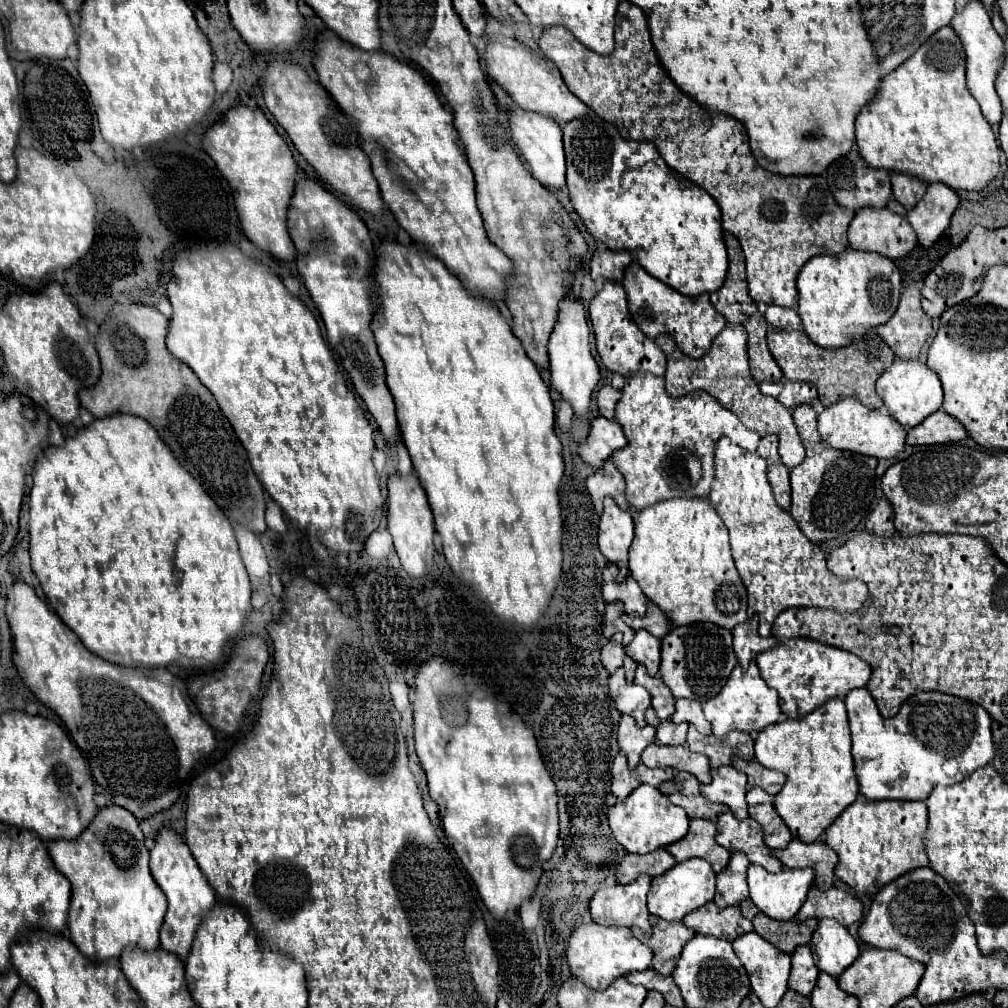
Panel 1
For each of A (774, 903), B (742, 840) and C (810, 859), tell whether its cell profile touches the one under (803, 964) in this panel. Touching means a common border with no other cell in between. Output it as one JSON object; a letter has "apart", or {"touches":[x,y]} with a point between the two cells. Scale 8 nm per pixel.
{"A":"apart","B":"apart","C":"apart"}

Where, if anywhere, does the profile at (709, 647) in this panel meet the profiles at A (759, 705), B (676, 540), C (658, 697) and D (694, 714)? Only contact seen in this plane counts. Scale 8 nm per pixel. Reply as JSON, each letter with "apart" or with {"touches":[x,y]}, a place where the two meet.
{"A":{"touches":[723,686]},"B":{"touches":[704,622]},"C":{"touches":[667,687]},"D":{"touches":[688,698]}}

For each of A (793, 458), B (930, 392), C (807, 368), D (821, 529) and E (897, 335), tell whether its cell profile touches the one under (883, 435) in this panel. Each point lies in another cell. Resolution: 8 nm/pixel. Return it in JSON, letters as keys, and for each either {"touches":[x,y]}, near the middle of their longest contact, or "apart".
{"A":"apart","B":{"touches":[894,419]},"C":{"touches":[858,400]},"D":{"touches":[837,448]},"E":"apart"}

